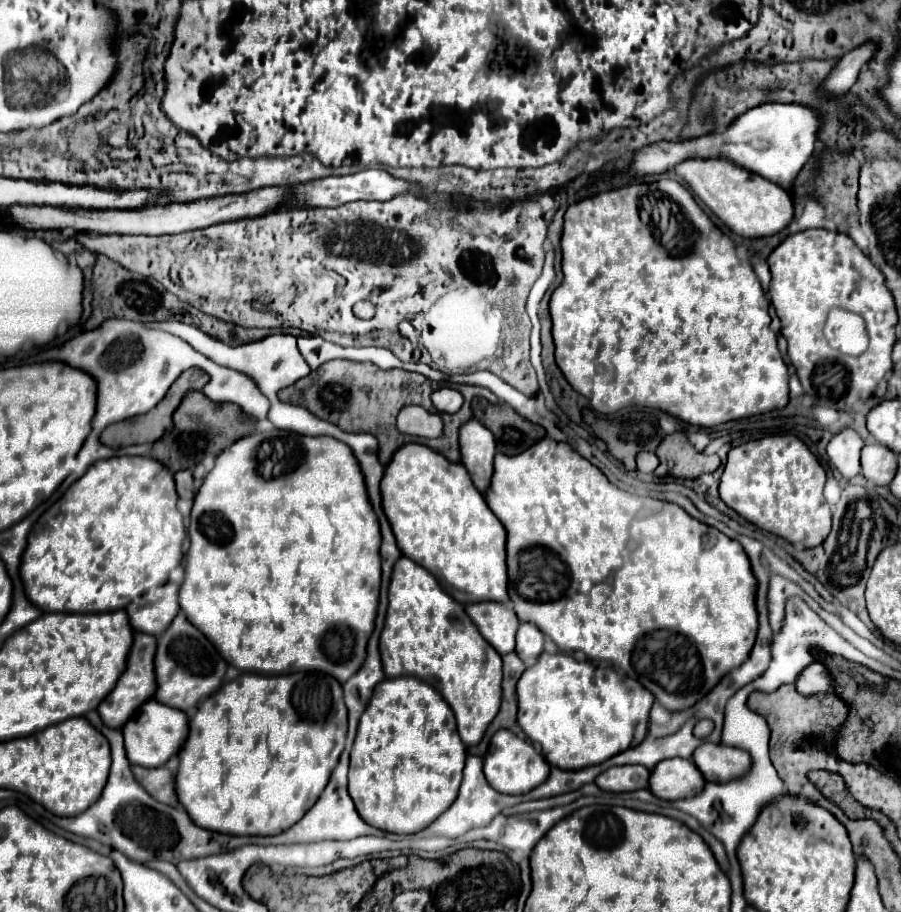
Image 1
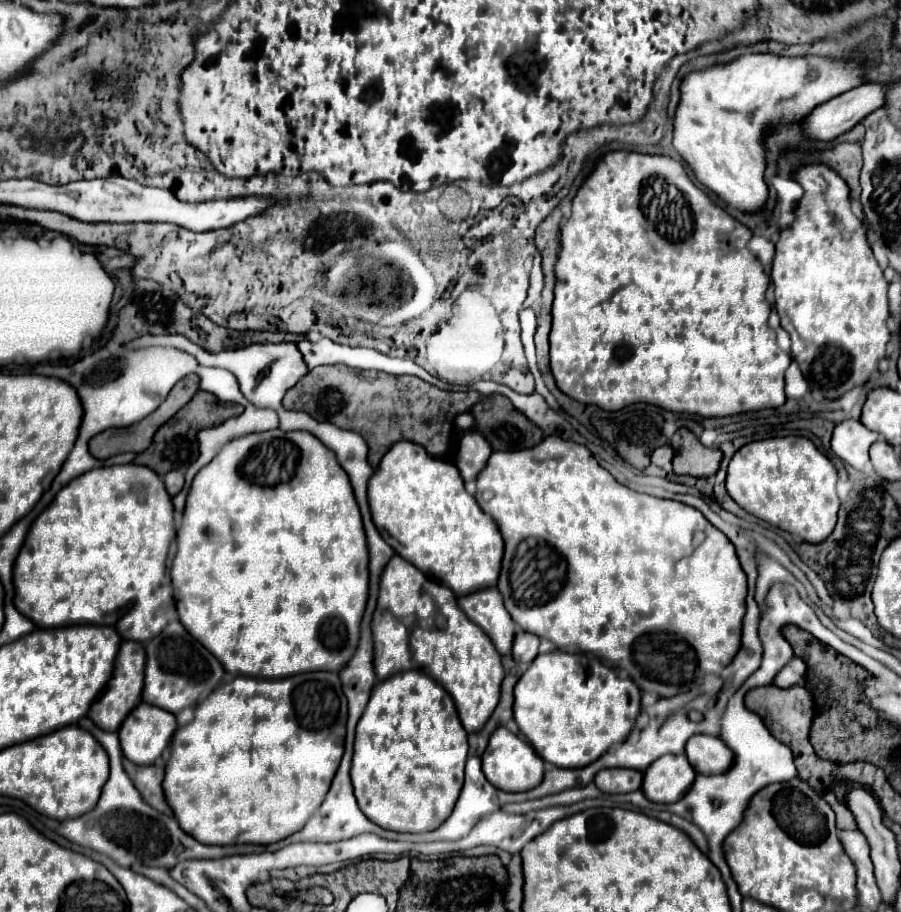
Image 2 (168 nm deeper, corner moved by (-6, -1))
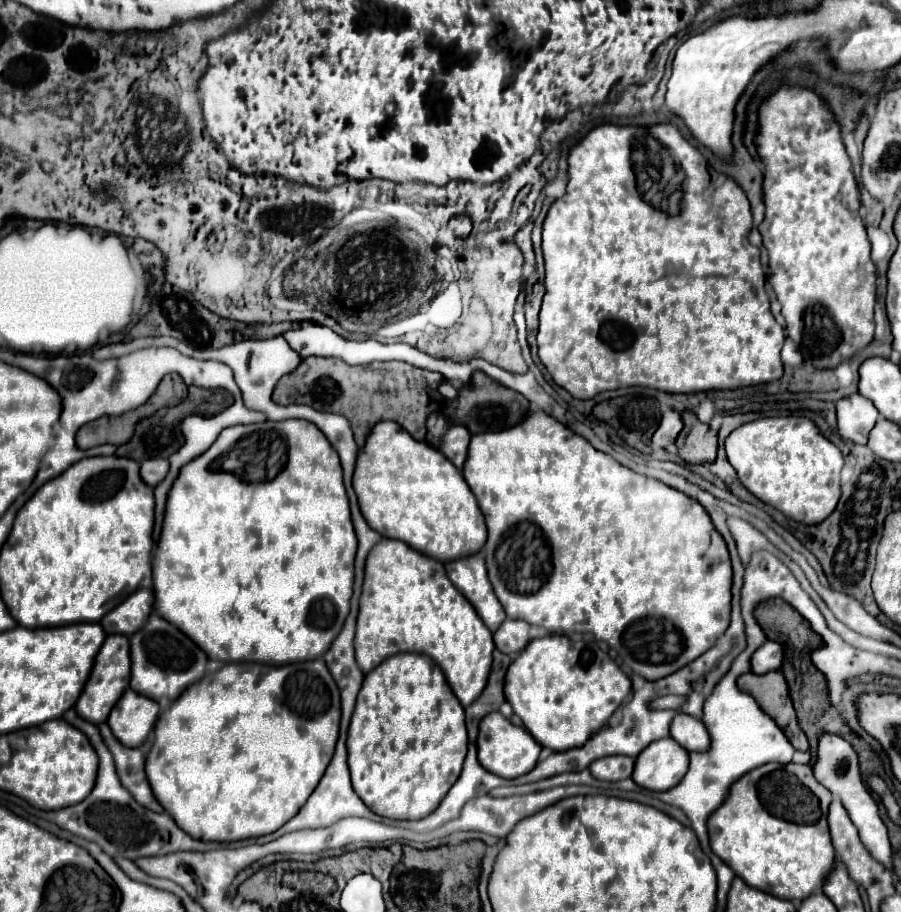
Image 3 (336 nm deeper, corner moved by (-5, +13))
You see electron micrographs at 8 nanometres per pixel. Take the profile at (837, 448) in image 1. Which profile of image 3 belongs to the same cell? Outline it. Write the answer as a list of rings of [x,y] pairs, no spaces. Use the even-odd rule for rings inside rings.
[[[850,394],[836,402],[838,434],[854,444],[866,444],[870,430],[878,422],[876,406],[862,394]]]

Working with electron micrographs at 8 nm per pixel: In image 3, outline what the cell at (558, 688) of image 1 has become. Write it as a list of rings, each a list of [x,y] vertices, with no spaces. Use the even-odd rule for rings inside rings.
[[[566,636],[530,640],[522,654],[508,666],[504,678],[504,696],[514,714],[538,744],[554,752],[586,744],[596,730],[606,726],[630,690],[630,678],[594,640],[572,642]]]

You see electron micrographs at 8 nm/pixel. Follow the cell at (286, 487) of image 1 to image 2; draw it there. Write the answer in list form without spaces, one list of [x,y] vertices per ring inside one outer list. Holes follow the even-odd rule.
[[[275,428],[261,434],[241,436],[229,442],[205,468],[199,470],[191,484],[183,522],[177,532],[177,556],[171,566],[171,580],[181,624],[199,642],[203,642],[203,646],[207,646],[207,650],[211,650],[215,658],[219,658],[225,672],[255,678],[287,678],[311,670],[339,672],[349,662],[349,658],[353,658],[359,646],[359,628],[369,596],[369,550],[359,504],[355,502],[347,472],[339,466],[335,454],[327,446],[323,446],[313,434],[301,430],[283,432]]]

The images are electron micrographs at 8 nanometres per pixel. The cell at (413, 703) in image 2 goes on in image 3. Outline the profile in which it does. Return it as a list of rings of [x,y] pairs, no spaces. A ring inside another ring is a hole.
[[[394,654],[366,674],[348,730],[348,766],[354,792],[378,816],[418,820],[434,812],[458,780],[467,748],[464,708],[430,656]]]

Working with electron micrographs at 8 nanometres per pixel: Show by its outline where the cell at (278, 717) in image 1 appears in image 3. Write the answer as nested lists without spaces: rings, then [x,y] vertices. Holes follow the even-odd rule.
[[[324,660],[286,664],[286,666],[266,666],[266,664],[224,664],[218,672],[206,674],[198,684],[192,684],[172,702],[172,706],[162,712],[154,726],[154,742],[150,752],[146,754],[146,776],[150,776],[150,784],[154,784],[154,796],[162,808],[174,816],[174,822],[190,836],[206,842],[236,842],[246,838],[258,838],[276,832],[284,826],[308,800],[308,796],[318,786],[326,766],[332,760],[334,746],[338,740],[338,724],[340,724],[340,692],[330,676]]]

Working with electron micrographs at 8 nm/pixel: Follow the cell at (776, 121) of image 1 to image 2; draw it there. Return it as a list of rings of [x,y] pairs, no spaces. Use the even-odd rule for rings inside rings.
[[[863,84],[863,86],[857,86],[837,98],[831,98],[827,102],[823,102],[821,106],[817,106],[801,124],[801,130],[807,138],[811,140],[833,140],[837,136],[841,136],[843,132],[851,130],[857,122],[861,122],[867,114],[871,114],[873,110],[881,108],[885,102],[885,86],[883,84]]]

